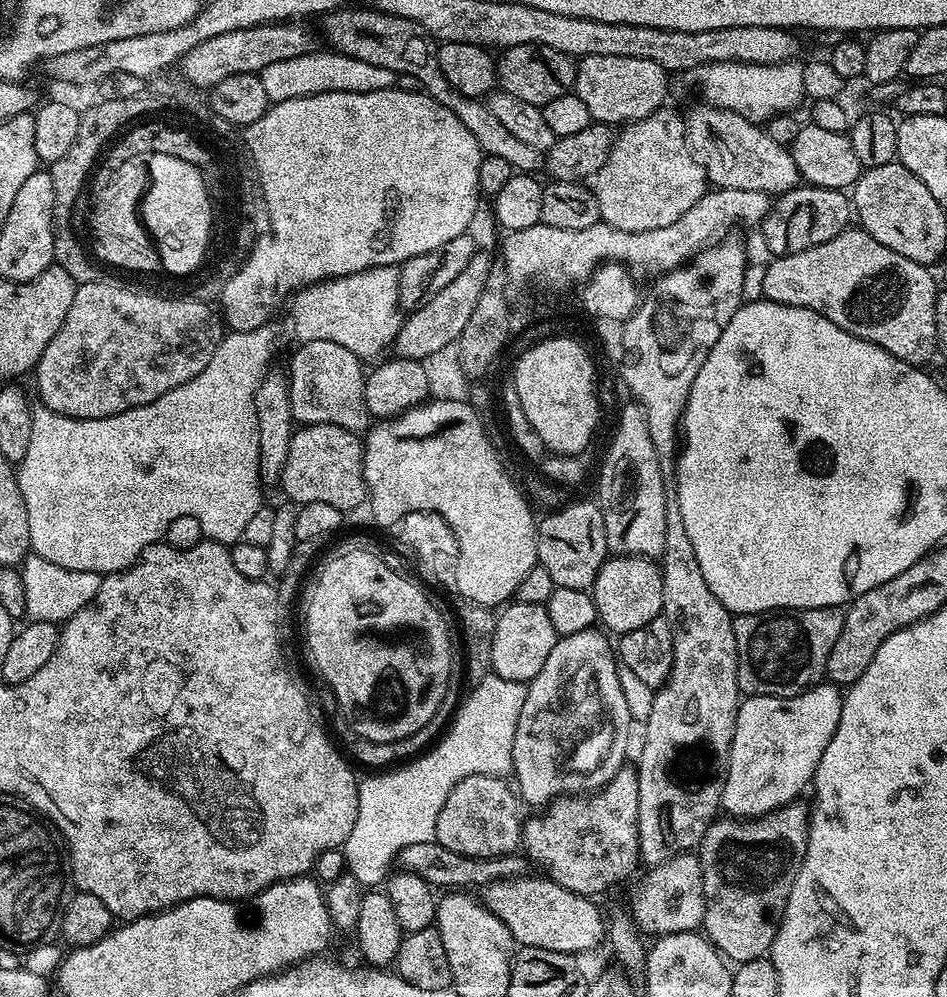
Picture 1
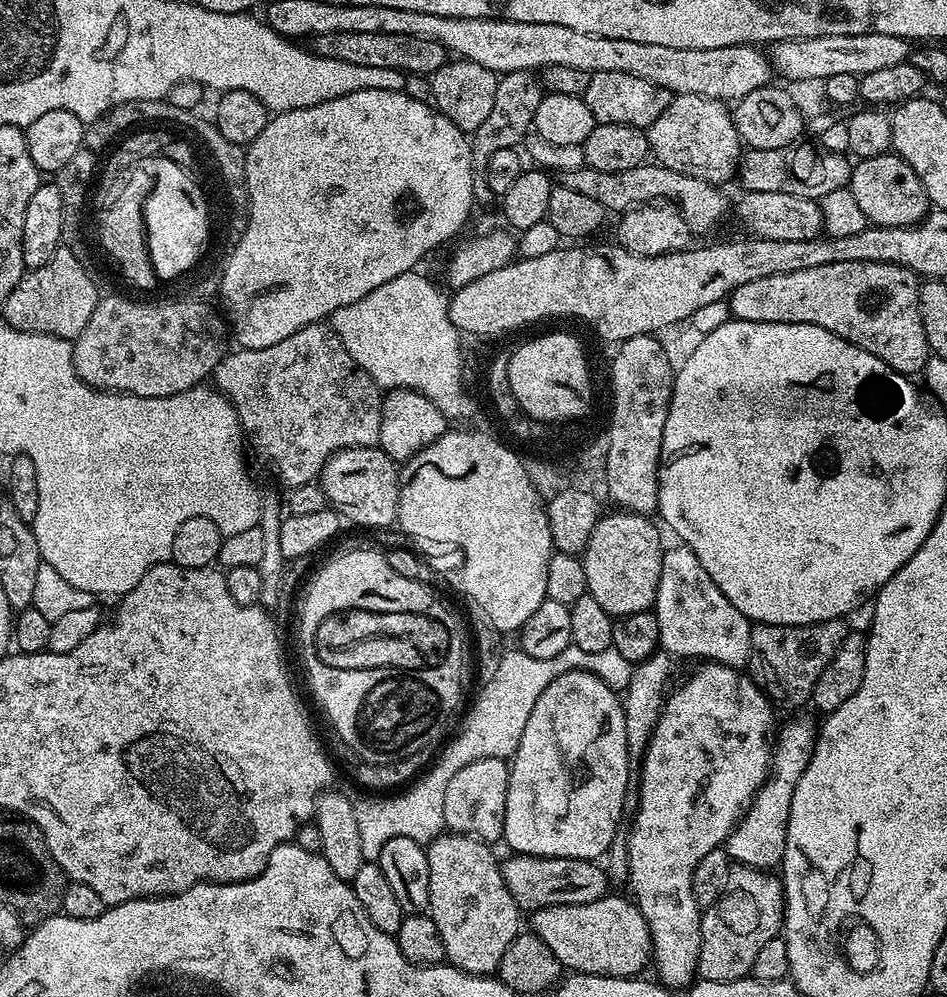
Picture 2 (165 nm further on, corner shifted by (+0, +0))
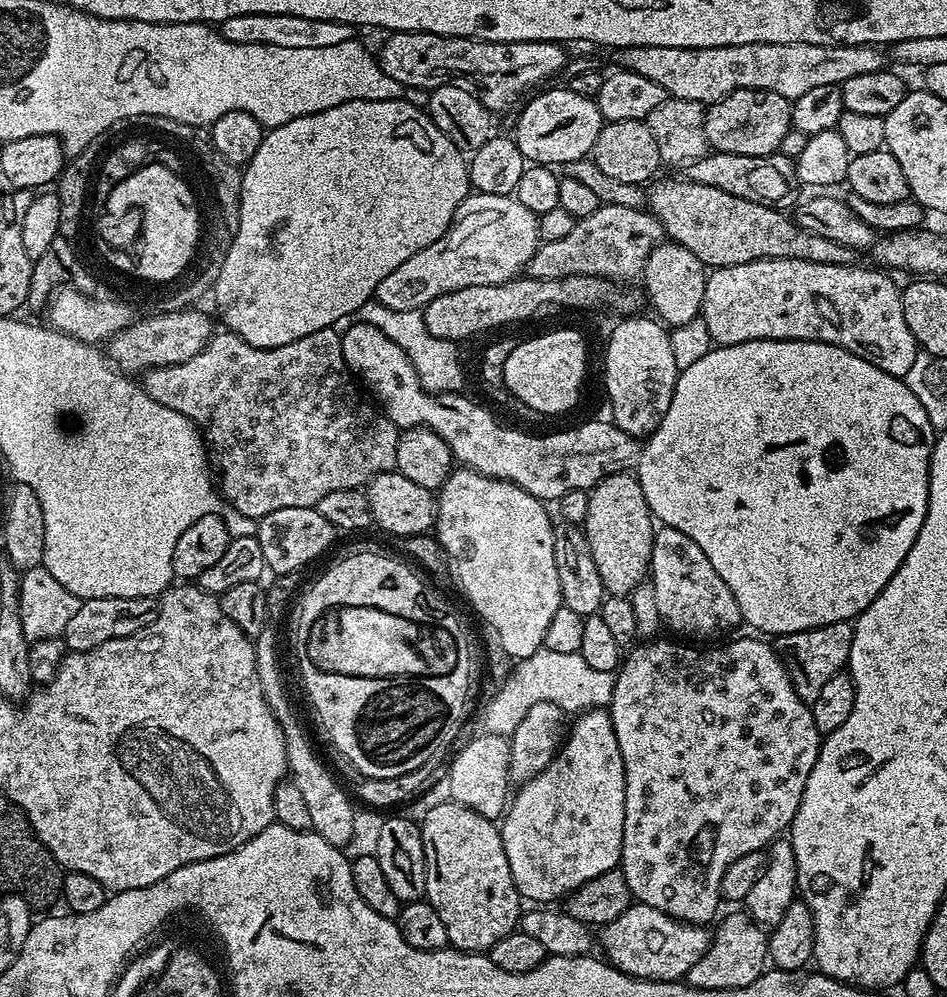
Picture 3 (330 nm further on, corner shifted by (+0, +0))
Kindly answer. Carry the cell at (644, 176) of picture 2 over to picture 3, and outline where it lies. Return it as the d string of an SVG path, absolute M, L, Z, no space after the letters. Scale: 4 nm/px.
M682 176L659 180L653 181L648 188L649 211L659 221L667 237L673 243L686 246L705 267L729 268L765 259L805 260L808 264L830 266L857 263L857 249L830 242L830 238L822 238L822 234L802 230L791 215L783 216L779 209L737 198L734 194Z

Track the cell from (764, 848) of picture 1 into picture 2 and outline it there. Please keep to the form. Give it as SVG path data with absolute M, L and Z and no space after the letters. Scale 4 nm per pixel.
M743 866L733 867L730 878L726 882L726 890L718 898L718 902L714 902L714 906L703 909L700 918L700 962L697 968L699 979L701 980L743 980L749 975L754 966L754 958L758 958L762 946L766 946L766 942L770 942L770 938L781 935L784 926L784 885L779 875L773 874L771 871L762 868L746 868Z

